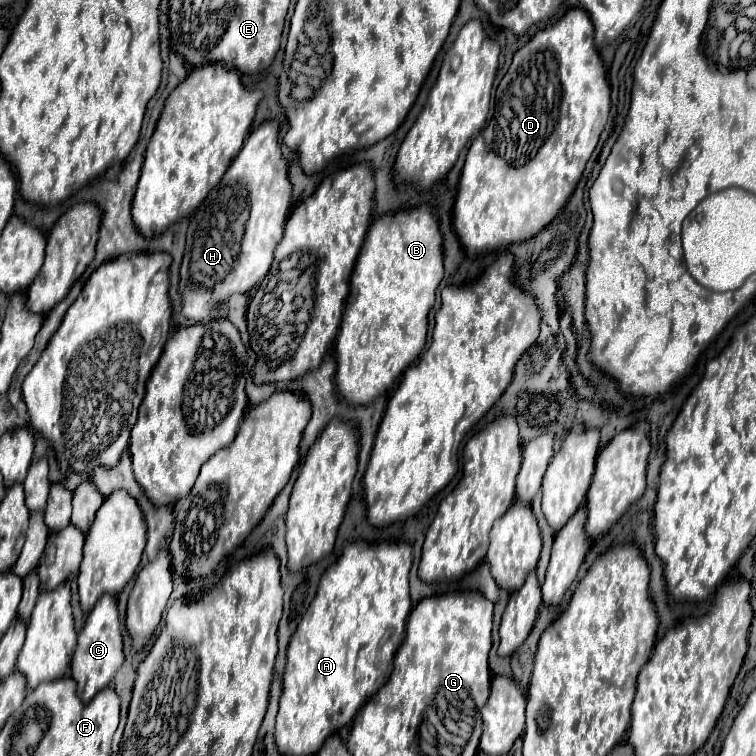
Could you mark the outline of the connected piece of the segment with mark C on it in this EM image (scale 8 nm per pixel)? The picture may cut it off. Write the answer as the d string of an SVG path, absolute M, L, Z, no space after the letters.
M106 594L98 600L94 610L88 614L84 628L78 634L78 644L76 644L76 650L74 650L74 656L72 656L70 674L76 682L78 698L84 704L88 704L102 688L106 688L110 684L110 680L114 678L114 674L116 674L116 670L120 668L122 662L124 662L124 652L122 652L118 608L116 608L116 600L110 594Z

